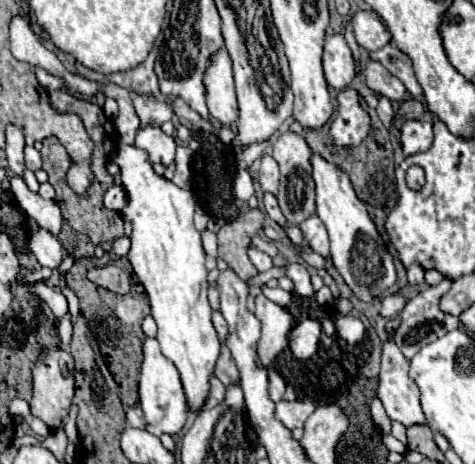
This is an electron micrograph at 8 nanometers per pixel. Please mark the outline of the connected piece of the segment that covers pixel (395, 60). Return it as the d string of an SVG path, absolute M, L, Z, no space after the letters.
M387 44L387 46L383 46L381 50L371 52L369 56L371 56L373 60L381 62L393 76L397 76L397 78L405 84L405 88L407 88L417 100L423 98L423 90L421 90L421 86L419 86L419 82L417 82L417 78L415 78L415 72L413 72L413 64L411 64L411 60L409 60L407 54L403 54L401 50L397 50L397 46Z

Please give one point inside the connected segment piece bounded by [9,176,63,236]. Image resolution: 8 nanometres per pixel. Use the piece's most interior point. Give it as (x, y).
(46, 213)

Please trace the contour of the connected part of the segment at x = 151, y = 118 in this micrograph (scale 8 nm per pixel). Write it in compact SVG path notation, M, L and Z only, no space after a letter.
M139 94L135 96L135 110L137 116L141 118L141 124L157 124L161 126L163 122L173 118L173 108L167 102L157 100L153 94Z

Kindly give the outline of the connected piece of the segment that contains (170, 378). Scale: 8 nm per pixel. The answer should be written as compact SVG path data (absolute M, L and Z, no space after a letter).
M145 338L143 354L145 354L145 360L143 360L141 378L139 378L139 406L145 414L145 430L153 436L161 436L161 434L175 436L183 428L189 414L177 368L161 354L159 344L153 338Z

